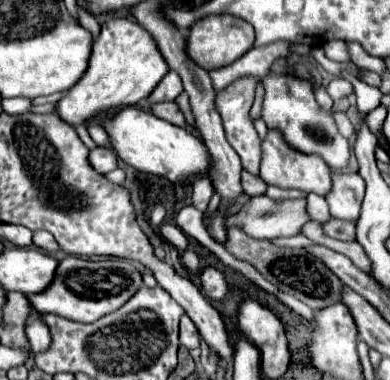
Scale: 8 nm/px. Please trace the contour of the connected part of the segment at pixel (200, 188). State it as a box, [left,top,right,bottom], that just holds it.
[192,176,212,212]

